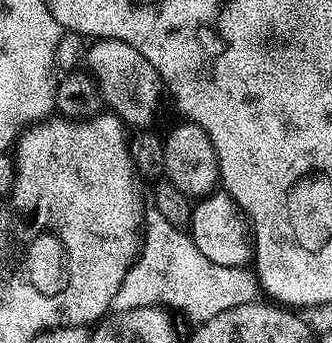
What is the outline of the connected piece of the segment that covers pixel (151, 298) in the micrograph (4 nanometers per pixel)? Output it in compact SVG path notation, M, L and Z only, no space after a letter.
M150 206L145 209L140 255L118 288L112 310L120 313L146 306L163 306L180 310L192 323L199 324L227 308L257 301L259 294L259 278L251 267L216 264L200 251L187 231L167 223L162 212Z

